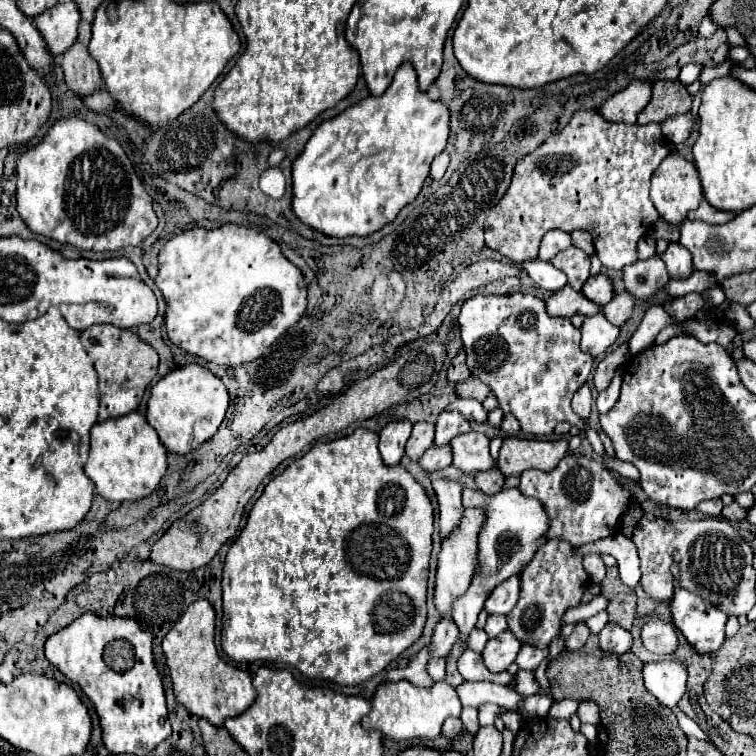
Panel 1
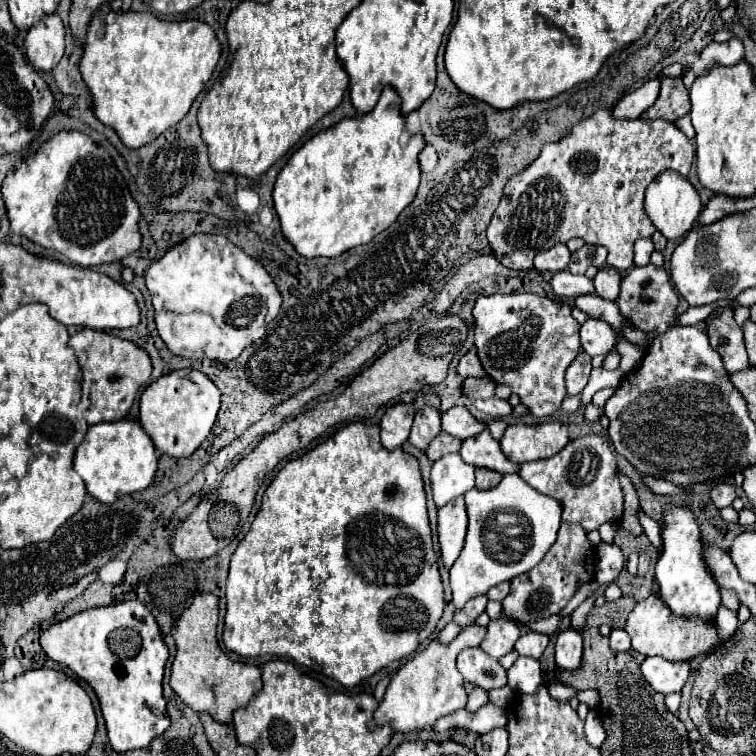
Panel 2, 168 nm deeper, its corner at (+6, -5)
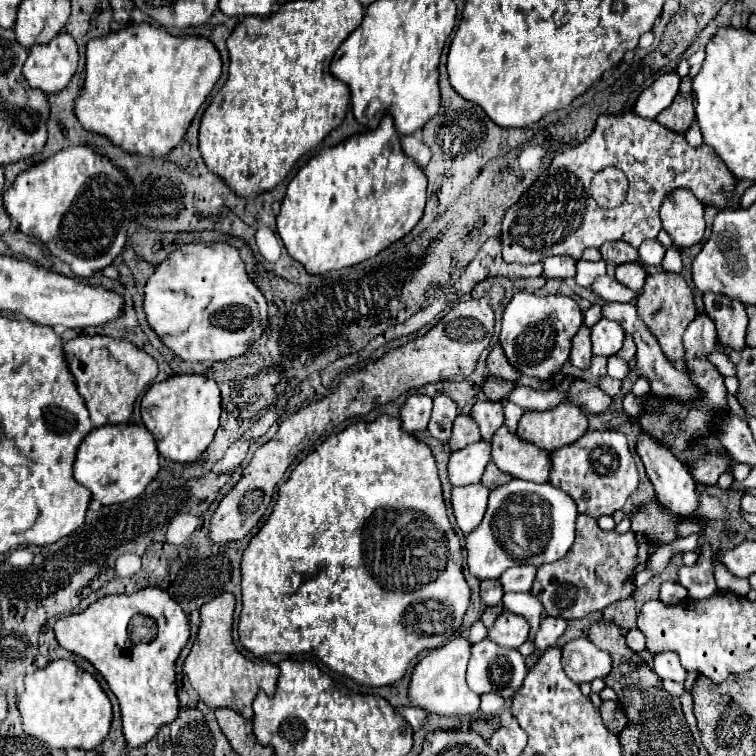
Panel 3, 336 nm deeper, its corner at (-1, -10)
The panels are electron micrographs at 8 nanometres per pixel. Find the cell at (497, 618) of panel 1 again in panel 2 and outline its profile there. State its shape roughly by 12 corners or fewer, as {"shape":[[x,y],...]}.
{"shape":[[473,623],[431,641],[391,677],[375,725],[411,733],[463,709],[455,657],[479,647]]}

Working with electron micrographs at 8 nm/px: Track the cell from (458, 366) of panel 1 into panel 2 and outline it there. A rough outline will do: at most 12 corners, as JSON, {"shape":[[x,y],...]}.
{"shape":[[475,349],[467,351],[457,365],[461,377],[483,377]]}

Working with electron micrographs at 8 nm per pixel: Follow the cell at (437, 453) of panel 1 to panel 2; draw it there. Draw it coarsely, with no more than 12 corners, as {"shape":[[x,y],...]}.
{"shape":[[439,433],[427,447],[429,461],[457,453],[461,439]]}

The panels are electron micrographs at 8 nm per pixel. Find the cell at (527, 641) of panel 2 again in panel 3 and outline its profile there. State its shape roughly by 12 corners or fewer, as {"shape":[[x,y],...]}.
{"shape":[[546,616],[534,636],[542,652],[566,630],[566,620]]}

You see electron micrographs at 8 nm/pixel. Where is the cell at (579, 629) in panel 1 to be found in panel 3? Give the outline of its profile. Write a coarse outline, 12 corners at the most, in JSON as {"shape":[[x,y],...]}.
{"shape":[[588,638],[562,648],[562,666],[576,684],[606,678],[612,660]]}

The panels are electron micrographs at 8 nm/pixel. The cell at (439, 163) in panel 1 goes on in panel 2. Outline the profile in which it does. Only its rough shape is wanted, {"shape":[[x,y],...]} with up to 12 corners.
{"shape":[[427,145],[421,151],[421,171],[429,173],[437,167],[439,155]]}

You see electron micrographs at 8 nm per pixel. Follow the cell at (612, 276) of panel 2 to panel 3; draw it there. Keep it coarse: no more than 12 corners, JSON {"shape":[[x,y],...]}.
{"shape":[[640,262],[616,266],[616,278],[628,288],[642,290],[646,270]]}

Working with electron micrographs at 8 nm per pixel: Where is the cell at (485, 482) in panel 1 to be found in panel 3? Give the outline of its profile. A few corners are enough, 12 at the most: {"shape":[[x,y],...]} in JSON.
{"shape":[[494,462],[486,466],[482,484],[486,488],[506,484],[512,476],[500,472]]}

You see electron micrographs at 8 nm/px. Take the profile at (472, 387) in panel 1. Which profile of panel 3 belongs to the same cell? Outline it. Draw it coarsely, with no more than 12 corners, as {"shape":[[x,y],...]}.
{"shape":[[490,376],[482,386],[486,398],[504,400],[514,382]]}

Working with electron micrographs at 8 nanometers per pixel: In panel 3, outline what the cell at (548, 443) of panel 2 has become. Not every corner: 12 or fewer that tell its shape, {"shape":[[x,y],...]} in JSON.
{"shape":[[572,402],[528,410],[518,436],[550,452],[576,442],[588,414]]}

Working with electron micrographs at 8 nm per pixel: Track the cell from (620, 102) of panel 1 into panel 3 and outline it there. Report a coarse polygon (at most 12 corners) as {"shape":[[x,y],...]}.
{"shape":[[660,76],[640,94],[634,112],[656,118],[672,104],[682,78]]}

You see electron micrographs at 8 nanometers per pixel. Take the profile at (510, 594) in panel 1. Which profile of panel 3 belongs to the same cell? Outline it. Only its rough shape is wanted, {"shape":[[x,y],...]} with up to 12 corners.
{"shape":[[536,566],[508,568],[500,580],[506,592],[530,590]]}

